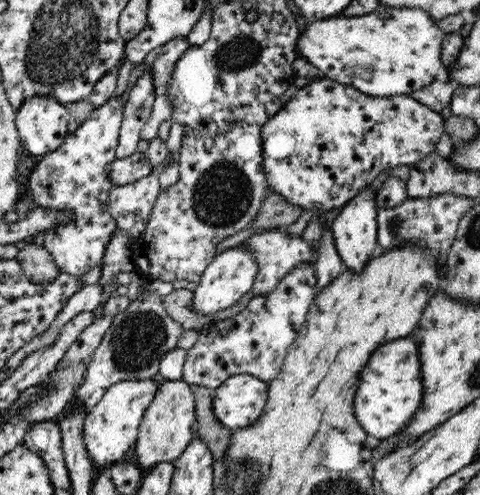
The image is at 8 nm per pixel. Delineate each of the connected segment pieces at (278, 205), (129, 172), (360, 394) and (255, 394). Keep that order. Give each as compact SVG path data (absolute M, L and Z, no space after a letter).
M277 192L270 193L260 207L260 212L253 220L253 224L258 230L270 230L280 226L289 226L296 222L302 214L303 208L288 202Z
M134 152L122 160L113 160L106 164L106 175L114 186L128 184L142 176L148 176L151 170L150 160L142 152Z
M410 336L387 342L370 356L358 382L354 412L358 423L374 441L389 439L412 422L426 396L422 378L420 353Z
M238 374L213 390L214 415L224 427L238 430L250 427L265 412L269 384Z

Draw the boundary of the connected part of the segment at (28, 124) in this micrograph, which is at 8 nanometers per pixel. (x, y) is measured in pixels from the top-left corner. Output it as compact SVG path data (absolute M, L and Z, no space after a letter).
M36 94L22 102L15 125L22 144L36 157L58 150L68 135L70 111L51 96Z

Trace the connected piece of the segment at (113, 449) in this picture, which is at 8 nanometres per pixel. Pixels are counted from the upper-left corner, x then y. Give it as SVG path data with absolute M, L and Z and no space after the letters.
M158 378L126 380L110 386L98 404L85 416L84 438L89 455L96 465L116 464L134 446L148 405L156 398L163 381Z

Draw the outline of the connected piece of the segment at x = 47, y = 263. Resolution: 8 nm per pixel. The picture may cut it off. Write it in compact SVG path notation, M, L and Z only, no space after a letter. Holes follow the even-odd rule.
M26 245L24 248L19 248L16 258L26 278L34 284L48 285L56 280L60 273L64 273L58 268L52 254L44 247ZM42 272L50 272L50 276L40 276Z

